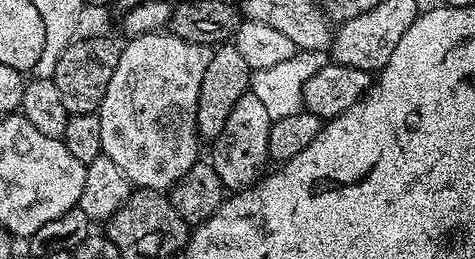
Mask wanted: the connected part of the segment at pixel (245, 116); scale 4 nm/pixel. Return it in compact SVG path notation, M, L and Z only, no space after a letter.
M253 93L243 94L241 100L233 104L233 112L229 112L229 120L225 120L221 136L217 136L210 143L211 155L209 155L213 172L221 176L221 184L228 191L248 190L264 177L269 166L267 153L272 121L261 100L257 100L257 96Z

